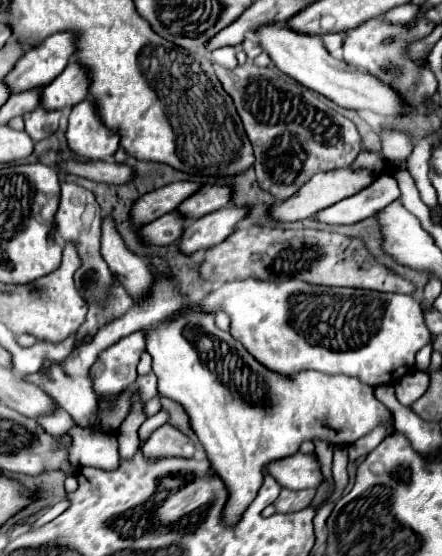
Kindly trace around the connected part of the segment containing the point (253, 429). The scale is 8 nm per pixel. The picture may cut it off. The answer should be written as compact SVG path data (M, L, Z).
M151 256L149 264L155 274L155 284L151 286L151 292L137 300L121 318L101 326L97 334L93 336L91 344L77 346L61 364L53 362L49 376L43 376L41 372L25 376L25 380L31 380L33 384L39 384L47 394L51 394L57 404L71 414L77 426L81 428L91 428L97 420L97 396L93 392L93 382L89 378L89 368L103 352L105 348L113 346L121 338L129 336L131 332L143 332L145 334L145 344L147 352L153 358L153 372L159 378L159 394L167 396L175 402L179 402L185 412L191 418L191 426L195 434L199 436L207 458L211 460L211 466L219 474L219 478L227 484L229 490L229 502L225 508L223 520L227 524L235 524L239 516L243 514L243 508L251 504L255 498L255 492L259 490L259 484L263 480L263 470L269 462L281 460L285 456L291 456L299 450L299 444L303 440L325 440L331 444L353 444L361 436L369 434L375 426L379 426L383 420L389 420L389 410L375 398L373 388L347 376L329 376L323 372L307 370L301 372L299 376L293 378L283 378L275 376L275 372L267 372L267 368L261 368L257 360L235 340L229 332L223 332L215 326L213 314L199 310L193 302L189 302L175 286L173 274L169 270L169 264L159 258Z

